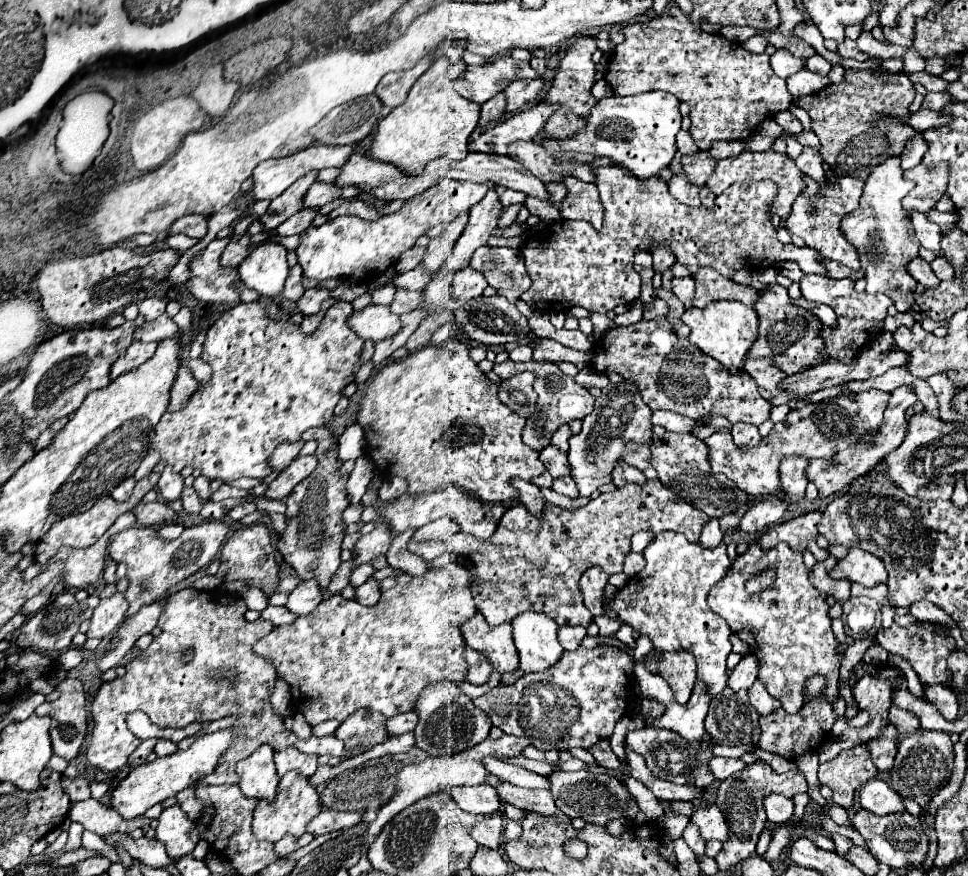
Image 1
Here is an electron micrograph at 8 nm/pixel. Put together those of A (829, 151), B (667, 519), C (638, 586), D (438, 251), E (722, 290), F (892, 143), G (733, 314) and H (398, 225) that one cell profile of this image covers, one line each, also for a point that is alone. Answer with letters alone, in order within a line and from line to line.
A F
B
C
D
E
G
H

